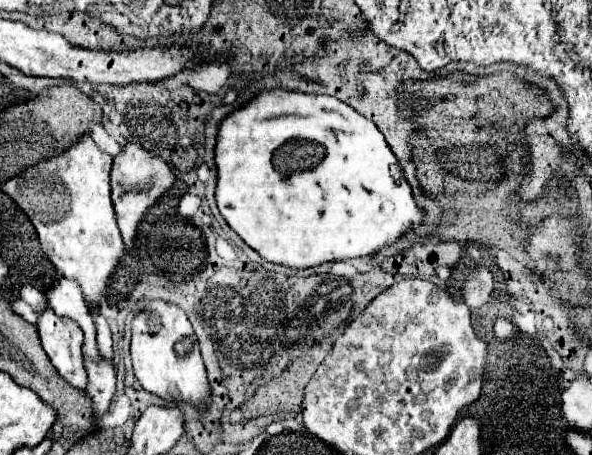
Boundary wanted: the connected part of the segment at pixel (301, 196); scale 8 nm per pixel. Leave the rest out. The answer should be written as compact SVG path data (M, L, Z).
M282 88L258 92L242 108L238 108L232 114L222 118L220 128L218 128L218 136L216 136L214 162L216 162L216 174L218 174L216 204L218 204L220 214L224 216L228 226L250 248L254 248L262 258L266 258L268 262L274 262L274 264L286 264L292 268L310 268L310 266L318 266L318 264L332 262L332 260L350 260L350 258L368 256L368 254L382 250L384 246L392 246L396 240L402 238L402 234L408 228L418 226L422 222L422 214L420 214L420 210L412 198L412 190L404 178L404 172L402 172L396 156L388 148L382 132L376 128L374 122L366 120L364 116L354 112L354 108L350 108L348 104L344 104L338 98L328 96L328 94L288 92Z

